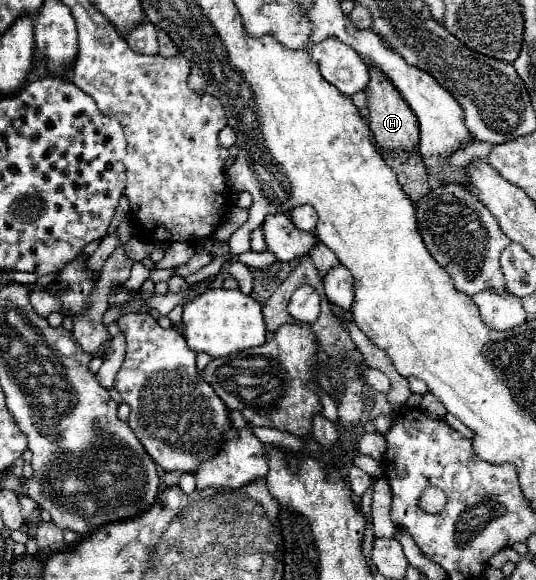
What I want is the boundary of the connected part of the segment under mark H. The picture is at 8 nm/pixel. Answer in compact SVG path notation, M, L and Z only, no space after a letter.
M370 66L370 82L364 92L368 96L368 126L376 144L382 148L416 148L420 136L416 116L402 98L402 94L394 88L394 84L386 80L386 74L380 68Z

